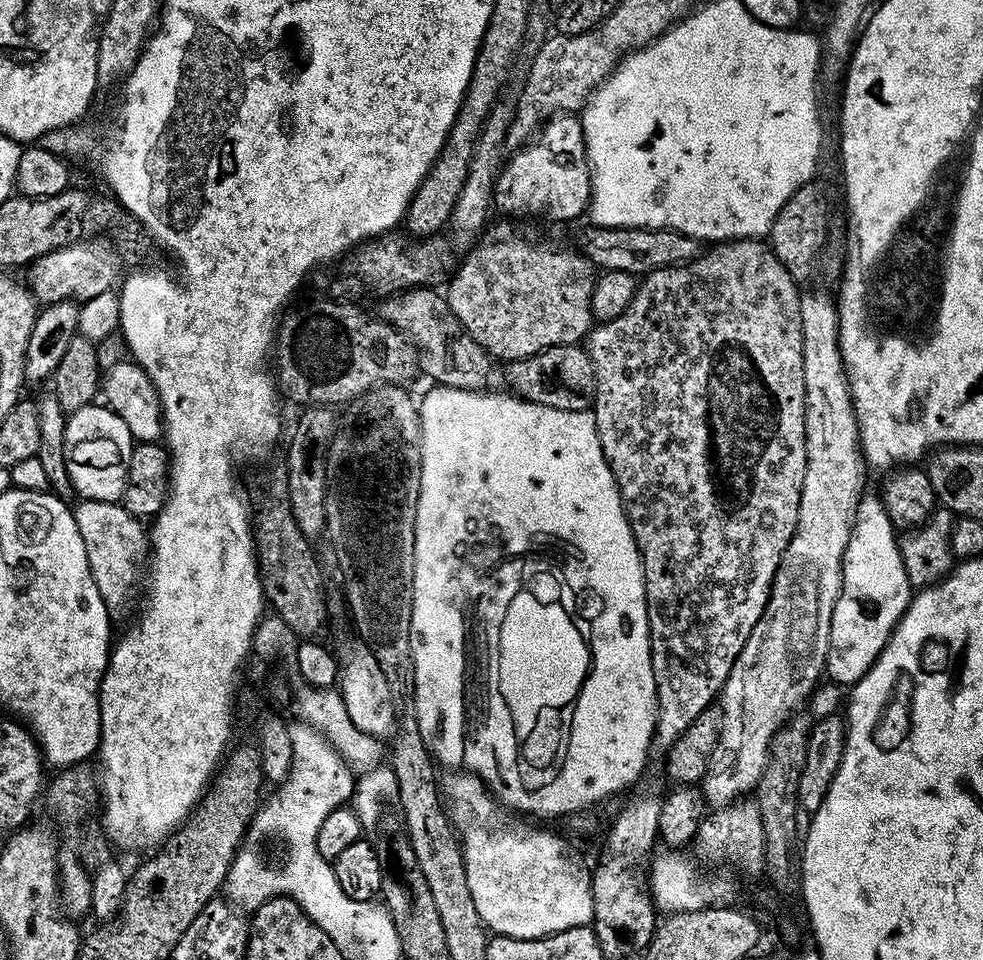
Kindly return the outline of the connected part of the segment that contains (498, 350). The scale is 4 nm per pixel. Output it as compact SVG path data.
M500 240L497 244L480 244L468 256L468 261L456 272L456 277L452 280L452 285L446 291L448 305L452 307L452 313L458 318L458 322L466 322L464 329L473 338L478 338L478 343L483 346L488 355L497 361L511 362L514 360L525 360L531 356L542 354L551 348L571 348L587 341L593 327L594 317L592 315L592 299L596 289L598 279L597 269L591 260L579 250L571 252L568 248L543 248L540 244L531 244L528 240Z

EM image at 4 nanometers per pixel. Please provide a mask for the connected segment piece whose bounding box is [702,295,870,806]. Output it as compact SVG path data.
M805 295L801 299L802 306L802 330L804 331L804 369L806 370L806 402L808 403L808 413L806 414L806 438L808 439L808 469L806 470L806 482L802 490L802 506L798 510L798 526L796 536L790 542L786 554L780 563L778 574L774 578L772 587L772 597L758 622L754 626L754 634L750 634L750 642L746 642L746 650L738 658L730 678L726 682L724 691L718 697L718 709L721 718L720 742L713 752L712 764L708 768L708 775L702 781L702 791L704 799L712 806L725 806L735 804L741 798L755 793L760 786L760 779L768 765L768 759L772 753L772 743L780 732L781 728L797 715L800 703L807 701L812 693L816 691L818 685L825 679L828 666L828 655L830 654L830 634L832 633L832 623L834 622L834 610L840 597L840 592L844 588L844 555L850 546L852 528L856 524L856 511L860 509L860 501L866 495L864 483L868 480L870 469L862 455L860 447L860 423L856 420L856 406L852 402L852 386L848 383L848 371L844 368L844 359L840 353L840 317L837 305L827 300L824 296Z

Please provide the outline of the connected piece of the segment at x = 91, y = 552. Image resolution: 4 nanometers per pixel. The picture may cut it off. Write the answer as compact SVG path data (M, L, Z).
M80 500L75 505L78 530L86 542L90 570L98 582L98 590L105 598L124 596L136 584L136 571L140 563L150 556L150 532L139 519L127 511L123 503L103 504L93 500Z

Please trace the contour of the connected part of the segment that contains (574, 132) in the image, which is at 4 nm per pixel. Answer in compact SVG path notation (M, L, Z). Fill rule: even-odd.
M579 115L553 116L544 125L539 139L517 152L520 153L512 161L509 159L503 165L496 181L494 204L497 209L529 212L532 216L549 216L552 220L576 220L589 211L592 174L588 166L588 146L584 143L584 125Z

